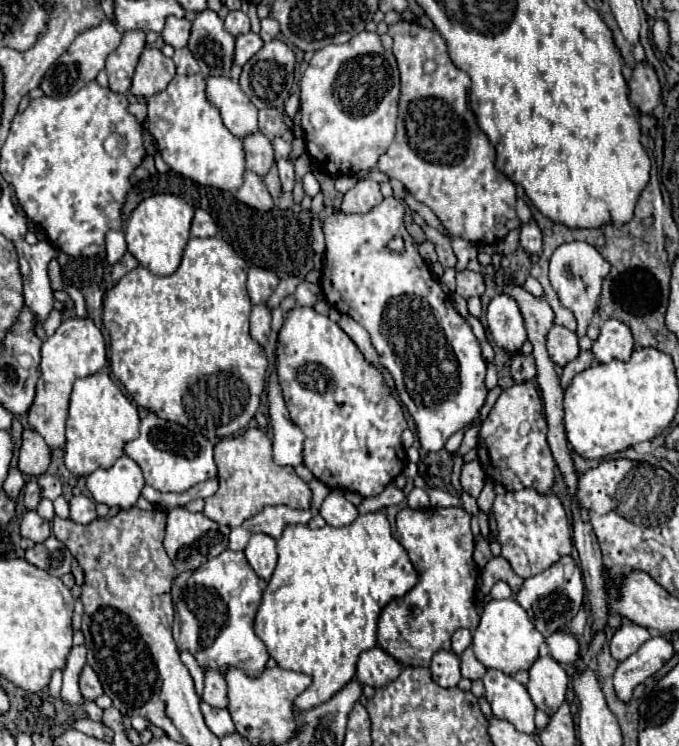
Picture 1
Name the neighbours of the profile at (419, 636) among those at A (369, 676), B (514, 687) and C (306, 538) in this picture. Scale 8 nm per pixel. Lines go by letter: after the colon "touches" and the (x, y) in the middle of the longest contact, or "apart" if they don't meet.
A: touches (391, 655)
B: apart
C: touches (401, 595)

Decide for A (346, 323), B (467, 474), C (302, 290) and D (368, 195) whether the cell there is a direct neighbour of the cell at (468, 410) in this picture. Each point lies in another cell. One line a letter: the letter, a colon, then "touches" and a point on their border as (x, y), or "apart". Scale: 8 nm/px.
A: touches (367, 332)
B: apart
C: touches (321, 290)
D: touches (364, 212)

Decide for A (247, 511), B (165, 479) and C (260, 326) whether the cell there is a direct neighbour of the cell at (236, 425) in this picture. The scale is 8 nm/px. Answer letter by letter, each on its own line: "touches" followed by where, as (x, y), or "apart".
A: touches (233, 435)
B: touches (183, 426)
C: touches (249, 329)

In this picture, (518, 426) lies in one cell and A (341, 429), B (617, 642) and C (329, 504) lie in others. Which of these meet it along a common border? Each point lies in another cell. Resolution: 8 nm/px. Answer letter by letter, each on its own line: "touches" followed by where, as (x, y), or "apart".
A: apart
B: apart
C: apart

